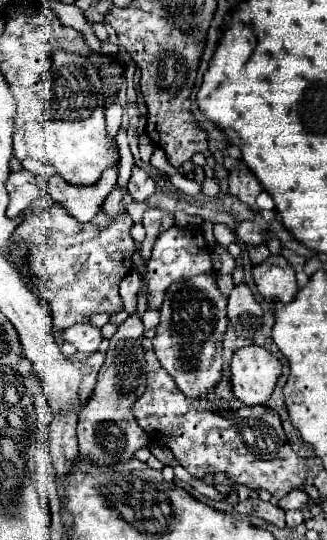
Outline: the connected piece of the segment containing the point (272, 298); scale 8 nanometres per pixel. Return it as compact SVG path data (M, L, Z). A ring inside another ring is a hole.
M270 256L260 266L252 268L258 292L268 302L292 302L298 294L296 274L284 256Z

